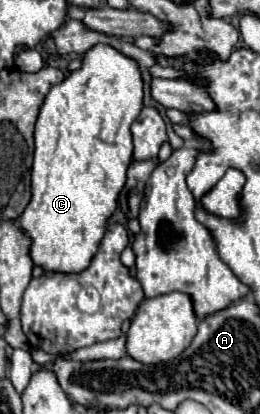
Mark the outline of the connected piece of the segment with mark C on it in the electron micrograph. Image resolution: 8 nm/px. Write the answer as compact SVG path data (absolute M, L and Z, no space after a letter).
M110 44L92 46L82 60L82 68L54 86L36 120L36 150L32 166L32 200L18 218L18 228L30 238L30 258L46 272L82 272L106 232L106 222L118 206L118 194L126 184L126 170L132 162L130 126L142 110L144 80L138 62Z

